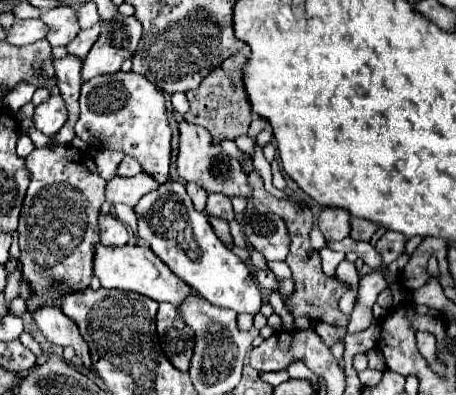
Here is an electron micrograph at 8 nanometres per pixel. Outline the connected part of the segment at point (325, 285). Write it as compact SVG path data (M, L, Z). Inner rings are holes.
M253 170L249 174L249 184L253 186L253 204L265 204L271 212L279 214L287 228L289 228L289 236L291 236L291 250L289 250L289 256L287 256L287 266L291 268L293 272L293 292L289 296L283 296L285 300L285 306L289 308L289 312L293 314L293 318L299 318L299 316L307 316L309 320L313 322L325 322L325 324L335 324L335 326L347 326L349 324L349 316L343 314L339 310L339 298L349 290L347 284L339 282L337 278L331 278L327 276L323 270L321 270L321 260L319 260L319 252L311 248L309 244L309 232L313 228L313 216L309 212L309 208L305 208L303 214L297 214L293 204L287 202L287 200L277 200L273 198L265 188L263 188L263 182L261 182L261 174L257 170Z

